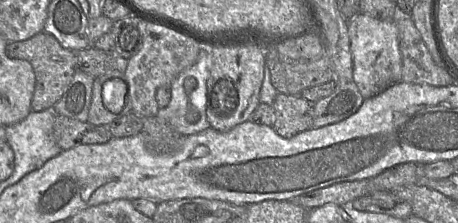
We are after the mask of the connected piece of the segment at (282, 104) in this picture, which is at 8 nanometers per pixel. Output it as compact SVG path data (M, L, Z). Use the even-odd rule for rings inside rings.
M278 93L272 107L275 112L273 129L283 138L312 128L313 103L302 96Z

